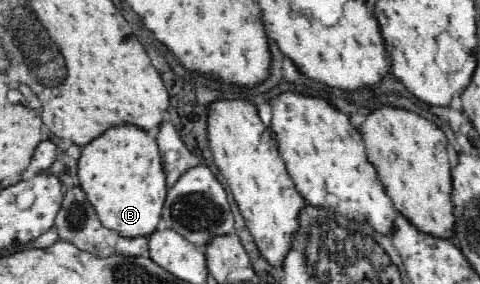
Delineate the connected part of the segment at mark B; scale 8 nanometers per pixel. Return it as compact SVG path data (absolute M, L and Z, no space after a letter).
M118 127L115 130L108 130L104 136L81 148L81 157L77 165L81 187L97 210L101 223L122 238L150 240L151 236L158 231L169 191L163 156L156 134L148 134L148 131L140 132L136 127Z

